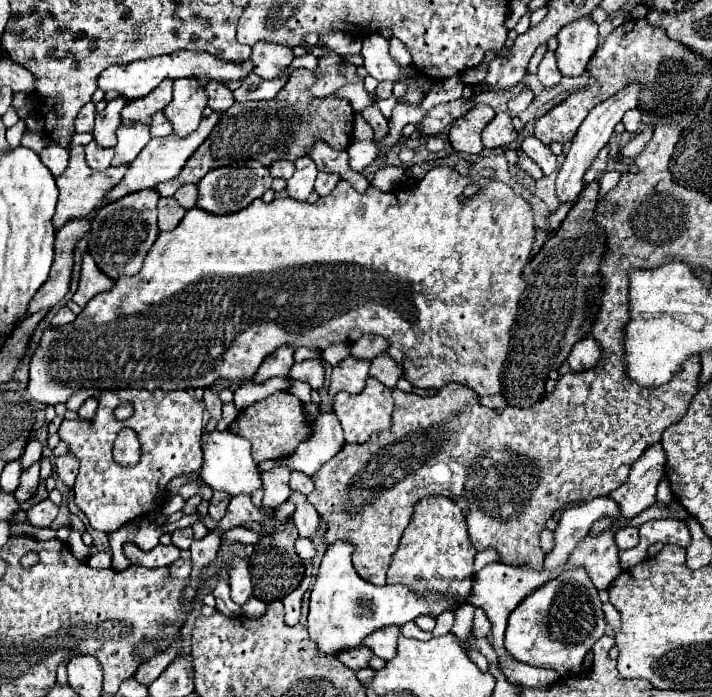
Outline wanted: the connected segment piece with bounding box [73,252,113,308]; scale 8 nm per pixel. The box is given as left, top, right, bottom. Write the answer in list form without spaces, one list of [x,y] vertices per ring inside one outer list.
[[[85,252],[81,256],[81,276],[79,276],[79,288],[73,294],[73,302],[79,304],[81,308],[99,292],[109,290],[113,286],[111,278],[105,278],[105,274],[101,274],[101,270],[97,270],[93,258]]]

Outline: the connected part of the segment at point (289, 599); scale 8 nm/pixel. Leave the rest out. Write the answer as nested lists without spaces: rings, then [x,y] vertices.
[[[303,560],[303,566],[305,566],[305,570],[307,570],[307,576],[303,578],[301,586],[299,586],[297,590],[293,590],[289,596],[283,598],[283,606],[285,606],[285,622],[287,622],[289,626],[295,626],[295,624],[299,622],[299,614],[301,614],[301,598],[303,598],[305,590],[309,588],[309,584],[313,582],[313,576],[309,574],[309,572],[313,570],[311,564],[309,564],[309,560]]]

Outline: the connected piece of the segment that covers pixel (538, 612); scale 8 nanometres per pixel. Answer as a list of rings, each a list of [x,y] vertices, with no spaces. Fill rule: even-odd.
[[[579,566],[545,582],[519,602],[519,606],[509,614],[505,648],[519,662],[539,668],[555,668],[561,676],[579,674],[585,654],[603,632],[603,604],[597,588],[587,576],[587,570]]]

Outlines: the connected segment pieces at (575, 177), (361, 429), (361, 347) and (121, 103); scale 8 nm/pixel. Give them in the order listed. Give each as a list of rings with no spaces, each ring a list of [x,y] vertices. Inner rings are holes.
[[[633,82],[633,86],[627,86],[625,90],[617,92],[615,96],[611,96],[609,100],[597,104],[589,114],[587,118],[583,120],[583,124],[579,126],[575,138],[573,138],[573,144],[571,144],[571,150],[567,152],[565,156],[565,162],[557,174],[557,184],[555,184],[555,192],[557,192],[557,198],[559,202],[575,202],[579,192],[583,190],[583,174],[585,170],[591,166],[593,158],[597,156],[599,151],[607,145],[615,130],[615,124],[623,118],[623,114],[631,108],[637,108],[639,106],[639,94],[643,90],[643,84],[639,82]]]
[[[369,378],[365,390],[357,396],[347,394],[347,392],[337,392],[335,402],[333,402],[333,410],[341,420],[341,426],[343,426],[343,432],[345,432],[345,442],[351,442],[351,444],[363,444],[371,434],[385,432],[393,424],[391,390],[375,378]]]
[[[367,334],[351,346],[351,356],[357,360],[373,360],[375,356],[383,354],[385,350],[387,350],[387,342],[383,338]]]
[[[113,98],[107,104],[107,108],[101,114],[97,114],[95,130],[93,130],[95,142],[99,142],[101,146],[115,146],[115,142],[117,142],[115,130],[121,124],[121,112],[127,104],[129,104],[127,98]]]

